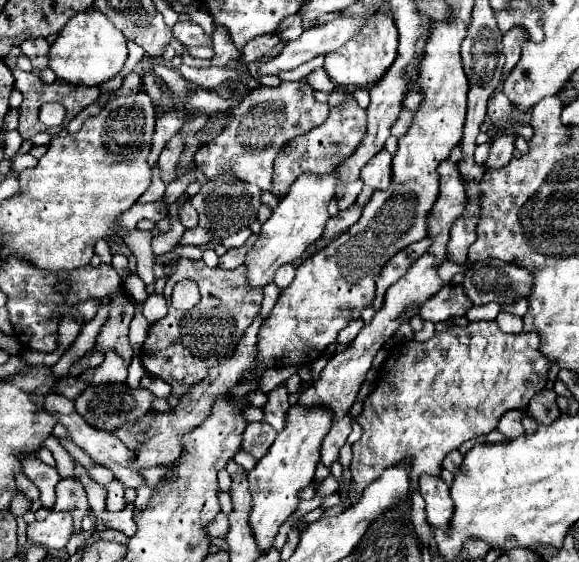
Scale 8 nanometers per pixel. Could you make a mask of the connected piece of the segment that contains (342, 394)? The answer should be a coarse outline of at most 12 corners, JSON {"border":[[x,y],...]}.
{"border":[[428,252],[388,288],[384,308],[328,360],[300,404],[342,416],[376,352],[444,288]]}

